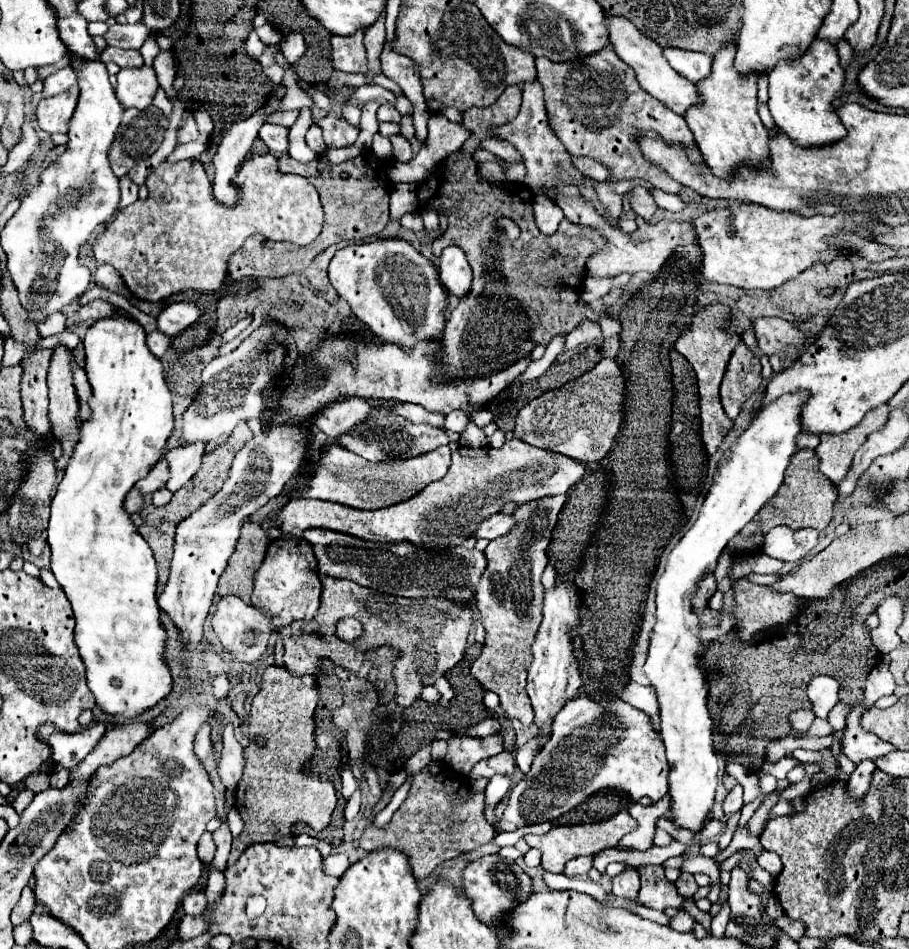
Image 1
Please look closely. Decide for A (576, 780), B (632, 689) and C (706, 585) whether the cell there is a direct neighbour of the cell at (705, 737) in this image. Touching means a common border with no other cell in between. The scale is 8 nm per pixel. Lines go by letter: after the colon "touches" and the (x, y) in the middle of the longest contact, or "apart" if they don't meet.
A: touches (666, 759)
B: touches (658, 706)
C: touches (697, 587)

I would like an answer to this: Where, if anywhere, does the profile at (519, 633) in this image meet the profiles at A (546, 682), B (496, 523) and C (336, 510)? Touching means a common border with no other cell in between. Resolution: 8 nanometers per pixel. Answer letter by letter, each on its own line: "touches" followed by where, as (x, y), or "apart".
A: touches (532, 658)
B: touches (510, 530)
C: touches (540, 498)

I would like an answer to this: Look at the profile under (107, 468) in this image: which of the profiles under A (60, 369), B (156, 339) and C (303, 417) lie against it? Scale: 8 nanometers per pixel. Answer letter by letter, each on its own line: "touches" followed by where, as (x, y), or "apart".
A: touches (74, 446)
B: touches (149, 348)
C: touches (157, 603)

